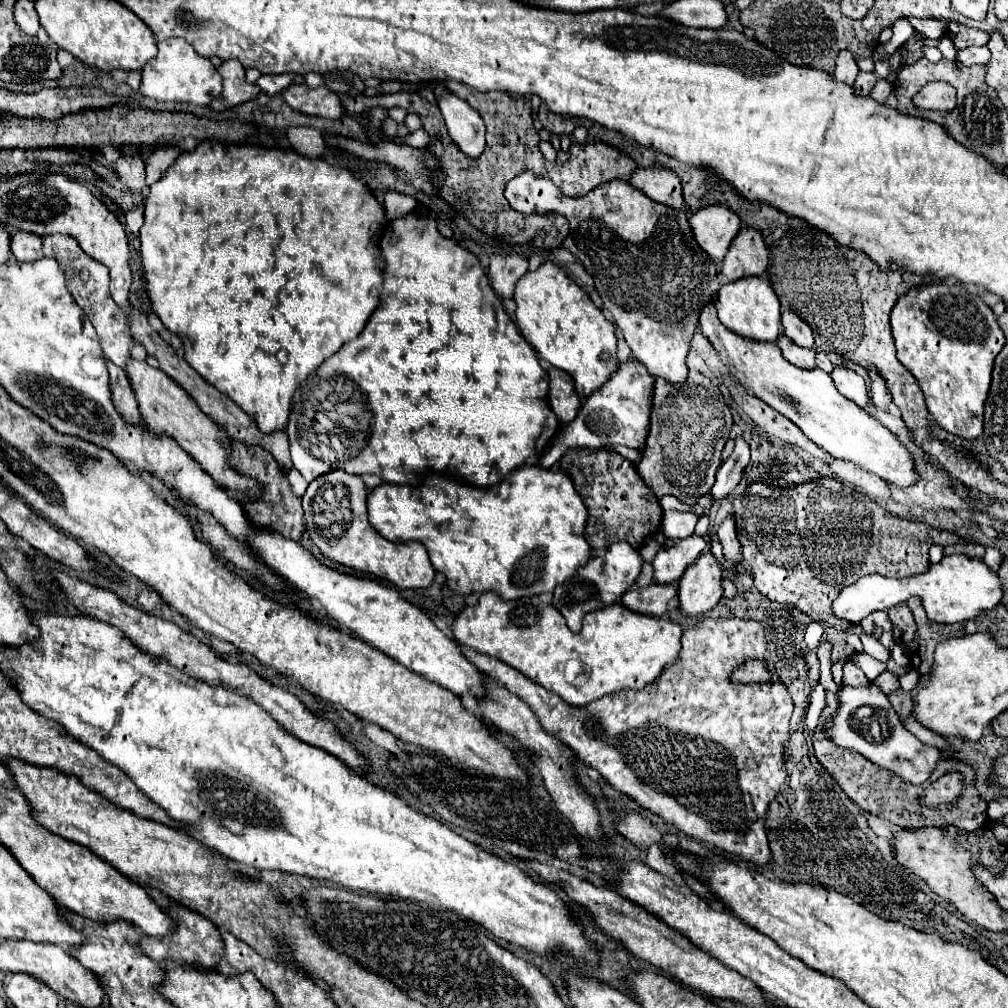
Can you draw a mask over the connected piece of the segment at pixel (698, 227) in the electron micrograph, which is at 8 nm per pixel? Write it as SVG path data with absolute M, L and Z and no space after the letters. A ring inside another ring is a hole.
M707 206L689 216L697 244L713 258L723 260L731 240L741 230L741 220L725 206Z

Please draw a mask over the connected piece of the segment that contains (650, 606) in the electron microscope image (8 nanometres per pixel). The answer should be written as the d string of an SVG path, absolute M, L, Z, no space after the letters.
M651 584L645 588L631 588L621 602L633 610L633 612L641 612L641 614L651 614L651 616L663 616L667 612L667 602L671 598L675 598L677 592L677 584Z

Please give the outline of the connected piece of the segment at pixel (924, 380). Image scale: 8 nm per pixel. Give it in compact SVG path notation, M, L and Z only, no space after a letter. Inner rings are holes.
M931 282L909 290L897 300L891 310L891 328L897 346L897 358L921 386L933 420L949 434L975 440L983 432L983 406L991 384L993 362L1005 344L1003 330L999 328L993 310L979 294L967 292L967 288L961 284Z

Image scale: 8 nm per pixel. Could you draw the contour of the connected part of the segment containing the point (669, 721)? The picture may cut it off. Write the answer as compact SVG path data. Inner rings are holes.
M707 618L707 620L701 620L697 622L693 628L687 628L683 632L683 638L681 638L681 656L679 660L667 668L655 682L647 684L647 688L641 688L641 690L623 690L623 692L615 692L611 696L603 696L587 706L569 706L567 702L559 700L559 696L555 696L553 692L547 692L547 688L543 688L541 684L535 684L533 680L527 680L527 676L523 676L521 672L515 672L515 668L507 668L507 664L503 664L501 660L495 660L491 656L483 656L471 648L465 648L463 644L455 642L463 656L465 658L471 658L471 662L485 674L493 676L495 680L499 680L499 684L503 684L507 690L511 690L513 694L521 696L529 708L537 714L539 722L543 724L543 728L547 728L549 734L555 734L559 736L565 744L569 744L571 748L575 748L579 760L583 760L585 764L593 766L615 790L627 794L629 798L633 798L637 804L641 804L643 808L649 808L651 812L663 816L665 820L669 820L671 824L675 824L679 830L683 830L685 834L689 836L695 836L695 838L701 838L725 852L731 852L731 854L737 854L741 856L743 860L749 860L757 866L765 866L771 858L771 850L767 846L767 834L765 834L765 812L767 812L767 806L771 800L775 800L781 784L785 782L787 778L787 772L785 772L785 764L783 764L783 746L785 742L789 740L789 718L791 718L791 712L793 712L793 702L789 698L789 692L787 688L781 684L781 682L775 682L775 684L739 684L739 682L733 682L731 680L731 674L735 672L735 668L739 668L739 664L747 662L747 660L763 660L767 662L767 652L769 652L769 646L767 646L767 640L765 640L765 628L763 628L763 622L759 620L741 620L741 618Z

